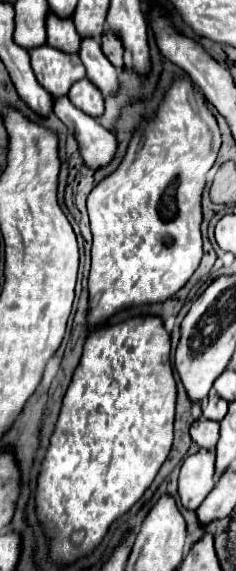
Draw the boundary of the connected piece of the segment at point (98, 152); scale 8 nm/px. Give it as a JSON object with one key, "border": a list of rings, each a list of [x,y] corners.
{"border":[[[67,95],[53,99],[53,113],[69,127],[75,131],[75,137],[79,141],[79,149],[83,155],[83,161],[91,169],[105,167],[117,149],[115,135],[99,125],[97,119],[89,117],[81,109],[77,109]]]}

